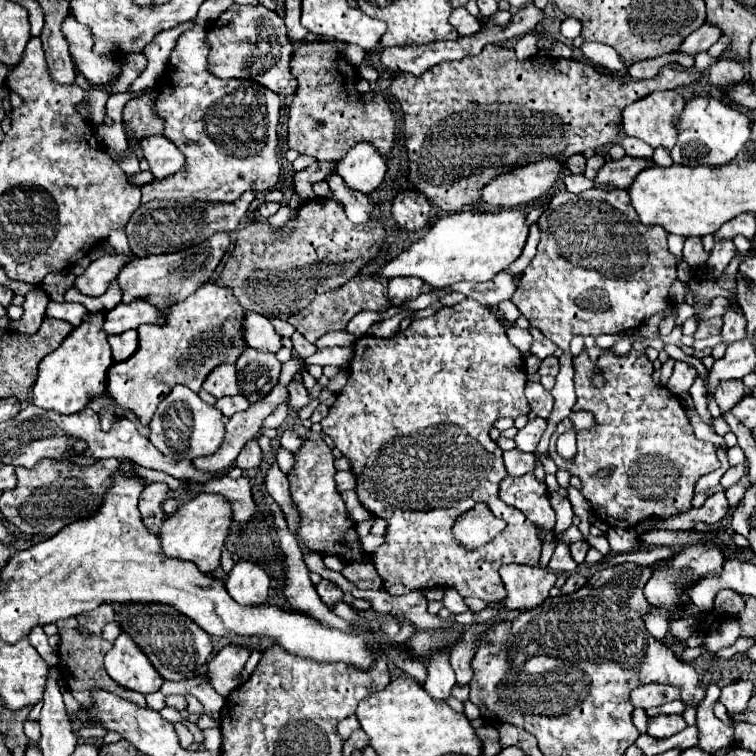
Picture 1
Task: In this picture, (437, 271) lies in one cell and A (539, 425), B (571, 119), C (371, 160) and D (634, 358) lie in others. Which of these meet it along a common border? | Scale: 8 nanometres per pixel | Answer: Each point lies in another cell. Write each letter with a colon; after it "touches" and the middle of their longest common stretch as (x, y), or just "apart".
A: apart
B: touches (456, 212)
C: apart
D: apart

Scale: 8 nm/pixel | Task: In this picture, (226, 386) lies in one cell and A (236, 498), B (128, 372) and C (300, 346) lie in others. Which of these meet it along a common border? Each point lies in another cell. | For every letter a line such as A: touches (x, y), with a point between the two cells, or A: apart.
A: apart
B: touches (213, 369)
C: apart

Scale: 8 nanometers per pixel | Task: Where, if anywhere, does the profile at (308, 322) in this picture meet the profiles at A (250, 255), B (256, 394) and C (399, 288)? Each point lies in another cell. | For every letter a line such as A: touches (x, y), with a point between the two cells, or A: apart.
A: touches (322, 293)
B: apart
C: touches (388, 298)

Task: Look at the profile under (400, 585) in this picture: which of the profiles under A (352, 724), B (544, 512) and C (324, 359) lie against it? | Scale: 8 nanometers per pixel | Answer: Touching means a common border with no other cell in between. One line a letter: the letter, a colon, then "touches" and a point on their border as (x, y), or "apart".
A: apart
B: touches (514, 507)
C: touches (351, 356)

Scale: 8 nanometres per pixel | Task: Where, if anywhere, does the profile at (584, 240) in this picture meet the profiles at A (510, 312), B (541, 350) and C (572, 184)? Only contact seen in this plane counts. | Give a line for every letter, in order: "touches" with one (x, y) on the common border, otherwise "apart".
A: touches (516, 306)
B: touches (551, 340)
C: touches (578, 192)

